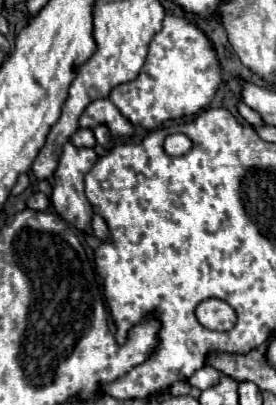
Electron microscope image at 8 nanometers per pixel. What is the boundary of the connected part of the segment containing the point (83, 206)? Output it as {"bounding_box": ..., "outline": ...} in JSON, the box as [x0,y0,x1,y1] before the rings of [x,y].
{"bounding_box":[52,143,98,233],"outline":[[[66,143],[54,173],[56,185],[52,191],[52,205],[56,213],[86,233],[92,233],[92,207],[84,195],[84,175],[96,161],[98,155],[94,149],[78,149],[72,143]]]}

